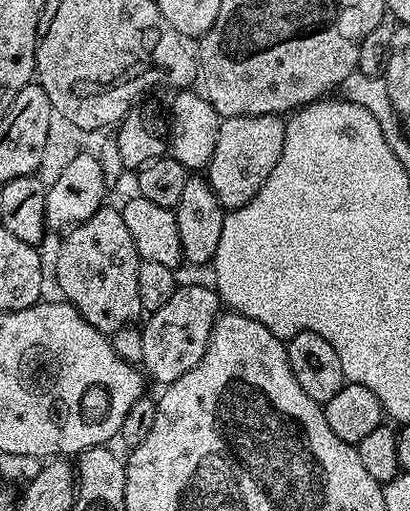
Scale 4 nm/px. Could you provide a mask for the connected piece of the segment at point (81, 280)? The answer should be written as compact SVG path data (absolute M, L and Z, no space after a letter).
M102 205L87 221L70 226L64 232L65 240L57 251L55 268L59 288L73 308L104 335L136 324L142 318L139 301L139 256L131 232L123 222L120 210Z

